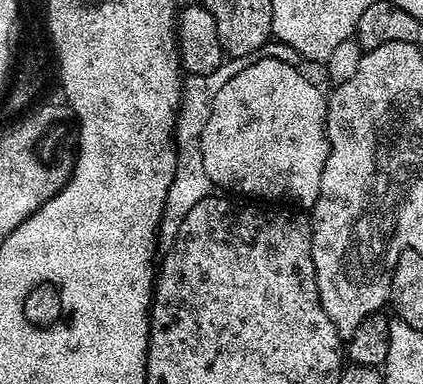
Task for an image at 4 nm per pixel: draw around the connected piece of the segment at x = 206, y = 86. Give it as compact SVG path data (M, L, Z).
M235 56L222 59L221 65L211 74L206 76L189 76L183 84L181 106L175 116L175 147L177 149L177 172L173 176L170 189L167 190L165 199L165 213L161 215L160 239L165 242L172 241L179 234L179 226L183 226L183 218L191 211L195 202L203 202L205 196L210 195L211 185L207 178L207 170L203 170L203 158L201 157L201 135L203 126L207 126L207 118L211 118L211 106L215 94L239 74L247 63L246 57Z

